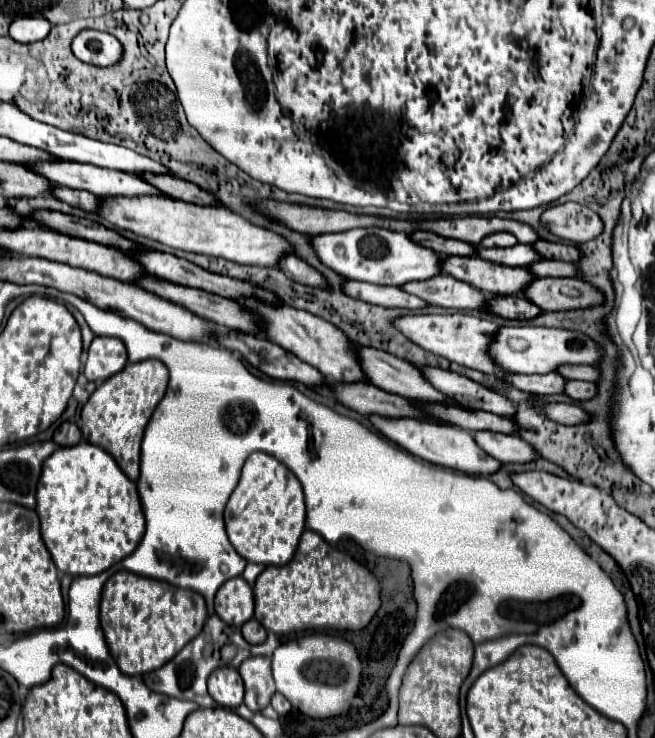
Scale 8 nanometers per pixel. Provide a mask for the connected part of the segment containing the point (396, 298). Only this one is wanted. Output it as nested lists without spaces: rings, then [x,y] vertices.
[[[346,280],[342,286],[342,292],[346,296],[358,298],[358,300],[366,300],[370,304],[378,304],[378,306],[398,306],[398,308],[426,308],[428,302],[420,300],[418,296],[412,296],[408,292],[404,292],[402,288],[388,288],[388,286],[376,286],[376,284],[364,284],[364,282],[356,282],[356,280]]]

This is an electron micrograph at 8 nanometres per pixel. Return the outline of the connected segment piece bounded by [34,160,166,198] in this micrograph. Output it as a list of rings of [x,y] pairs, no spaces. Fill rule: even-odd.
[[[56,160],[56,162],[48,162],[48,164],[34,164],[34,170],[48,176],[48,180],[52,180],[58,186],[68,186],[68,188],[76,188],[76,190],[88,190],[96,196],[128,196],[128,198],[138,198],[138,196],[166,196],[164,192],[160,192],[158,188],[154,188],[152,184],[148,184],[146,180],[132,176],[132,174],[124,174],[124,172],[116,172],[116,170],[108,170],[108,168],[96,168],[92,164],[78,164],[78,162],[70,162],[70,160]]]

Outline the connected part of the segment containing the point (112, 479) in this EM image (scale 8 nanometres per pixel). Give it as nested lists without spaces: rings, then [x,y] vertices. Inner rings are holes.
[[[80,442],[72,448],[56,448],[56,452],[44,462],[36,500],[36,512],[40,516],[46,548],[50,550],[58,570],[72,576],[94,576],[108,570],[112,564],[134,552],[146,530],[136,484],[128,480],[128,476],[124,476],[124,472],[118,468],[116,460],[108,456],[108,452],[88,442]]]

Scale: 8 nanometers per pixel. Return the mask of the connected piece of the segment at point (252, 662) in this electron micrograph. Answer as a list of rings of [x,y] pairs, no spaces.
[[[250,656],[238,668],[244,680],[244,704],[252,712],[260,712],[270,704],[272,694],[276,692],[272,672],[270,672],[270,658],[268,656]]]

